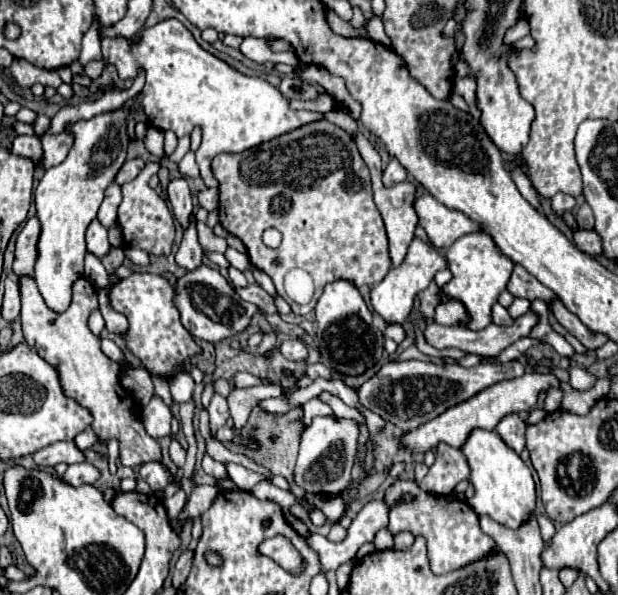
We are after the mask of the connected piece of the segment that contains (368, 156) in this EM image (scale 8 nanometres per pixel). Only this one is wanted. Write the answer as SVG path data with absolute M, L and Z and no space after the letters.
M359 133L355 137L355 143L359 147L359 153L363 157L363 161L367 163L369 171L371 171L371 181L373 181L373 193L375 193L375 205L377 209L381 211L381 217L385 221L385 229L387 229L387 237L389 237L389 253L391 253L391 261L393 265L401 265L401 261L405 259L405 253L407 253L407 247L409 243L413 241L415 237L415 227L417 227L417 213L413 209L413 201L417 197L417 183L411 183L411 181L403 181L399 185L393 185L393 187L383 187L381 183L381 171L379 171L379 157L375 155L375 149L373 145Z

